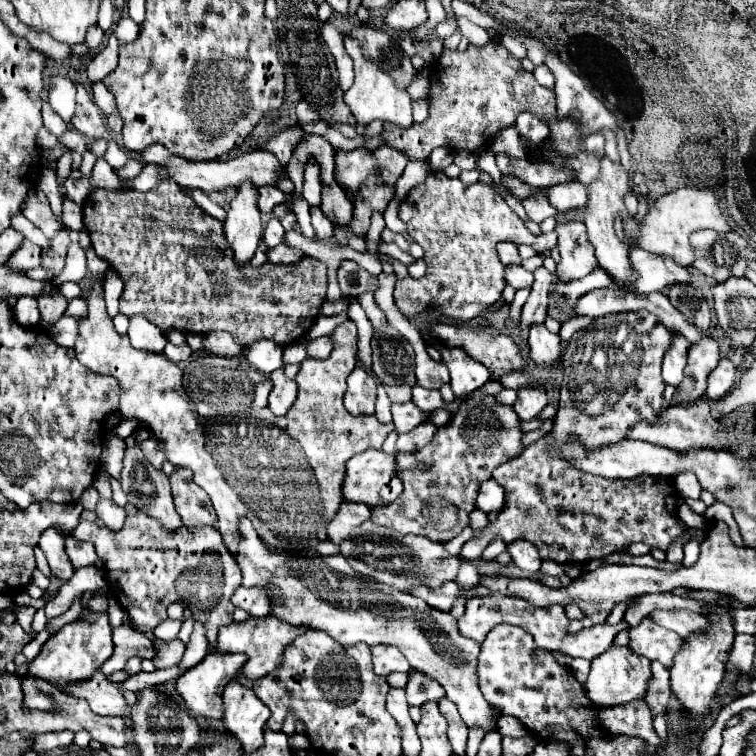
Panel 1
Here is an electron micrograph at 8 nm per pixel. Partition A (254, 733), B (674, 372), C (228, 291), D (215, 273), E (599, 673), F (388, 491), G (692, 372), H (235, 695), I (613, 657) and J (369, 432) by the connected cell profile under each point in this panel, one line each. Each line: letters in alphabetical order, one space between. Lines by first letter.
A H
B
C D
E I
F
G
J

